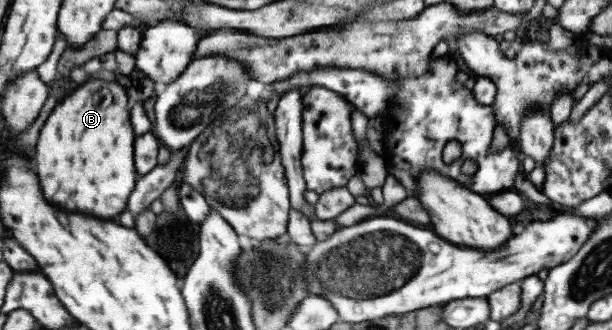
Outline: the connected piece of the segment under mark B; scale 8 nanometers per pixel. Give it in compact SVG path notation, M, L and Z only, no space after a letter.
M90 76L85 82L83 86L72 90L63 102L59 102L46 118L35 147L34 169L38 175L41 174L41 186L45 186L45 198L49 198L49 202L71 212L87 212L97 218L113 218L125 208L127 196L135 188L134 162L131 158L133 128L125 108L127 96L115 82L95 80Z

